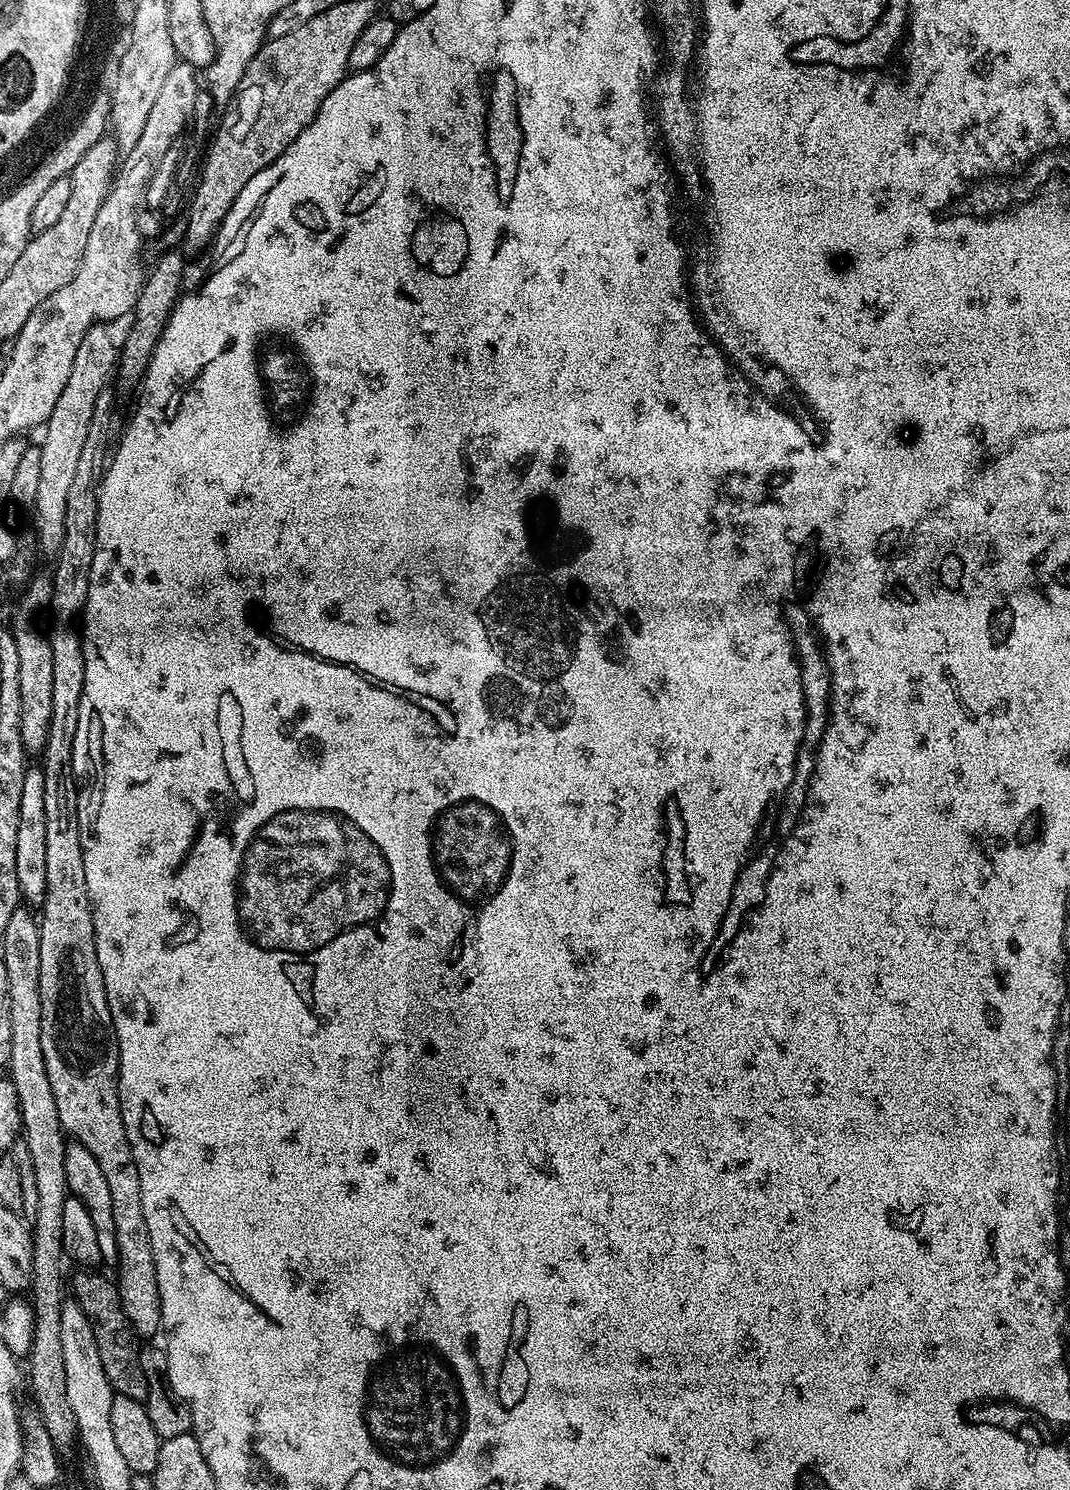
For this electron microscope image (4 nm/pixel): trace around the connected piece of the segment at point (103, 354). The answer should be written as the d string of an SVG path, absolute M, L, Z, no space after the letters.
M103 323L95 324L90 330L86 330L82 342L78 342L78 352L74 354L70 376L66 378L66 386L62 386L62 394L58 394L58 402L54 402L54 410L47 424L43 425L44 441L39 441L38 444L41 450L41 469L34 503L36 536L40 539L41 550L51 554L60 551L63 544L63 518L70 513L68 487L75 482L80 472L78 457L82 455L90 418L94 416L94 402L98 402L98 394L109 383L108 374L111 375L117 365L117 341L112 341L111 334L104 328L107 327Z

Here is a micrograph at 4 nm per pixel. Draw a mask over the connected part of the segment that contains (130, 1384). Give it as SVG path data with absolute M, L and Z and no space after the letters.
M80 1270L76 1277L71 1277L70 1292L82 1314L94 1330L94 1342L98 1342L98 1355L102 1358L102 1370L110 1382L113 1393L120 1393L138 1401L147 1401L148 1379L142 1370L140 1361L141 1341L133 1332L126 1314L122 1310L120 1293L111 1279L99 1276L96 1270Z

